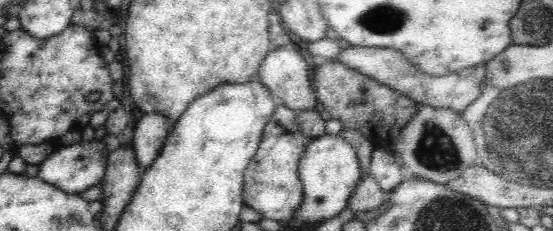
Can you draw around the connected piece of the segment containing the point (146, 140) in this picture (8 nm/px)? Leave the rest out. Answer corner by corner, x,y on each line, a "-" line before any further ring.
144,112
137,115
138,120
131,142
136,154
136,163
144,172
159,156
172,124
169,118
159,112

